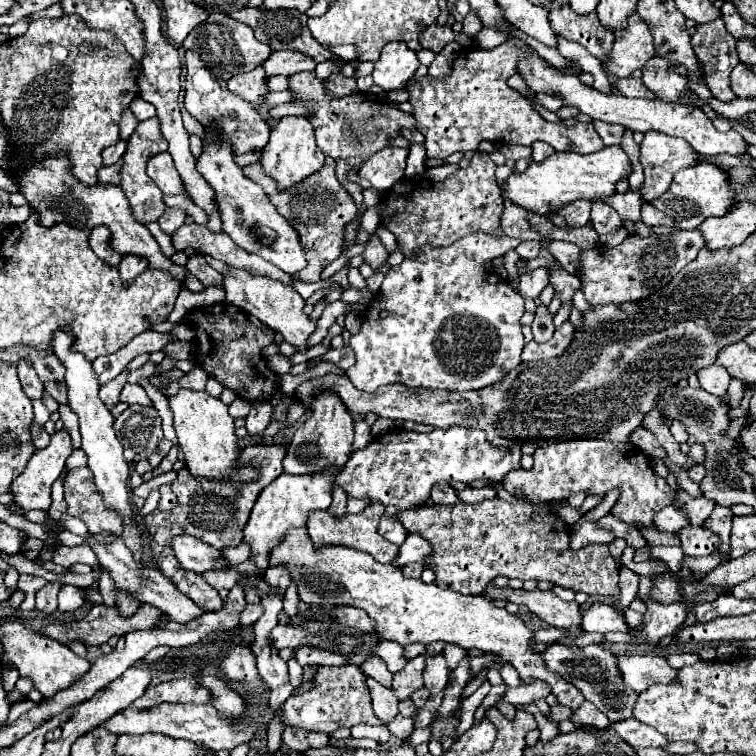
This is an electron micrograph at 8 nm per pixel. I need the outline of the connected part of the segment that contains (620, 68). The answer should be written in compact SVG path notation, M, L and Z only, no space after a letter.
M638 14L628 20L626 30L616 32L610 56L608 70L616 76L630 76L634 70L642 68L648 58L654 56L652 34Z

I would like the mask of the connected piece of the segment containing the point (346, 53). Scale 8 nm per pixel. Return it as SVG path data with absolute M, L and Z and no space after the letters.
M344 44L344 46L332 46L332 52L336 52L342 60L358 60L358 50L354 44Z

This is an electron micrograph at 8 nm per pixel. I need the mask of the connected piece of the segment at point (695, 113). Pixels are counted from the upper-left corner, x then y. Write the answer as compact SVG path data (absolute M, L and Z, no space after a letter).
M524 44L522 52L526 56L520 56L520 76L526 82L526 86L532 92L544 92L544 94L552 94L556 98L562 100L564 106L574 106L578 108L582 114L608 122L608 124L622 124L624 128L632 130L632 132L662 132L666 136L674 136L674 138L684 138L698 154L702 156L716 156L716 154L744 154L746 152L746 142L744 138L736 132L718 132L712 126L712 120L700 110L700 108L692 108L692 106L682 106L682 104L668 104L668 102L660 102L660 100L648 100L648 98L628 98L624 94L604 94L600 90L596 90L594 86L586 86L580 82L580 78L576 74L566 74L562 70L558 70L556 66L552 66L550 62L546 62L542 56L538 56L538 52Z

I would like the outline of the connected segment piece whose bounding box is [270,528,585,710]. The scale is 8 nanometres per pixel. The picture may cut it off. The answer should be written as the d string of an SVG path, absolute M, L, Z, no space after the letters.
M298 528L298 530L288 532L284 542L278 548L274 548L274 552L270 556L270 566L276 566L276 564L284 564L290 570L292 580L298 584L298 596L302 600L308 600L308 604L312 604L312 606L318 604L320 608L340 606L340 604L362 608L376 622L376 632L386 640L394 640L402 646L408 646L408 644L414 644L414 642L430 644L430 642L436 642L436 640L444 640L444 642L450 642L450 644L458 644L466 650L478 648L482 652L494 652L494 654L500 654L502 660L516 666L522 680L526 680L526 682L534 680L534 678L544 680L552 688L552 694L560 700L560 704L576 710L585 701L582 692L576 686L568 684L558 674L548 672L544 668L544 660L540 660L542 656L534 654L530 650L532 630L518 616L508 614L506 608L496 606L492 600L488 600L482 594L480 596L464 596L464 594L454 592L454 590L442 590L436 584L426 584L420 578L406 578L400 572L398 566L380 564L368 552L360 552L360 550L352 550L352 548L344 548L344 546L326 546L322 550L314 550L306 528Z

